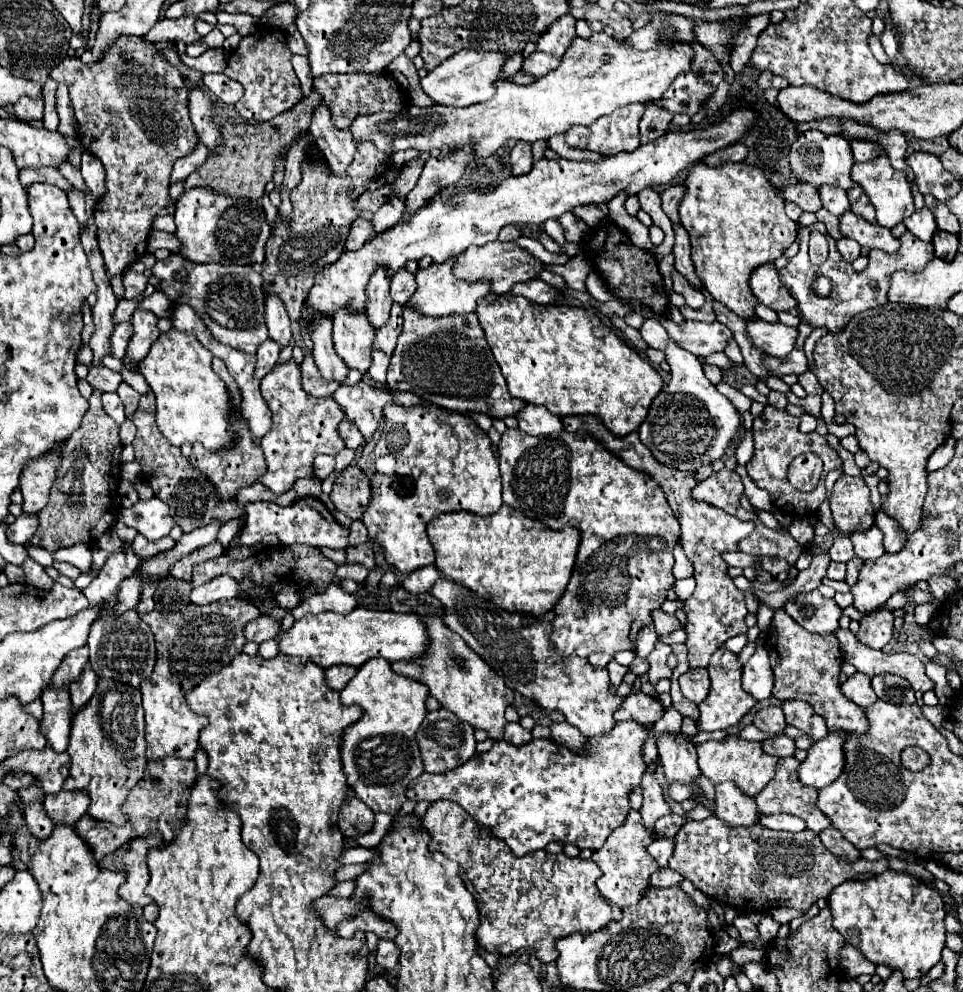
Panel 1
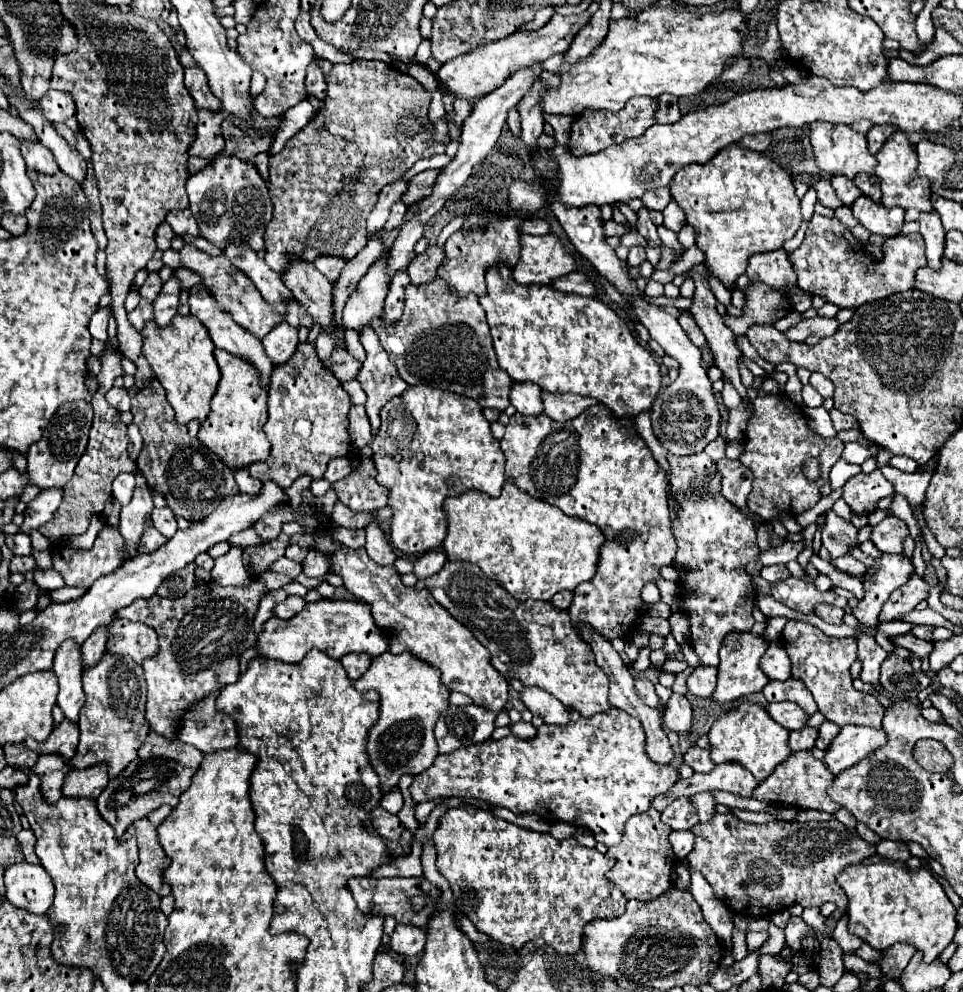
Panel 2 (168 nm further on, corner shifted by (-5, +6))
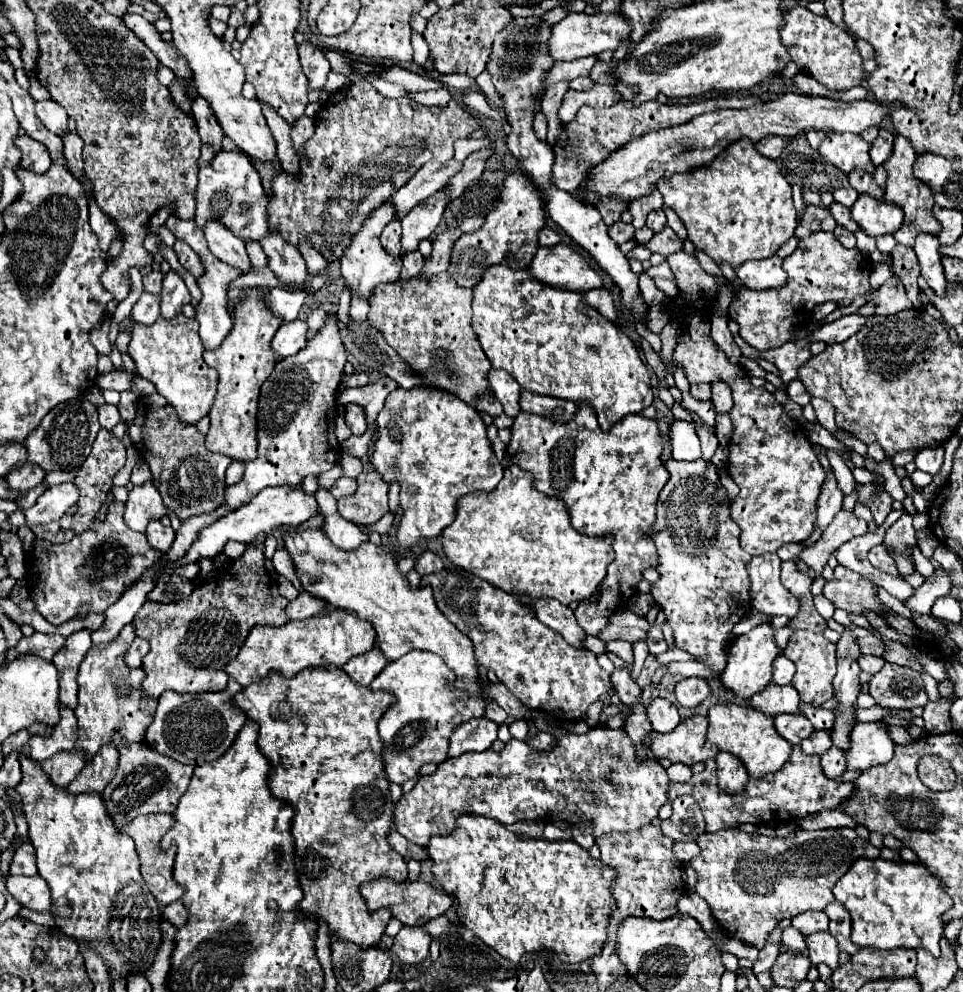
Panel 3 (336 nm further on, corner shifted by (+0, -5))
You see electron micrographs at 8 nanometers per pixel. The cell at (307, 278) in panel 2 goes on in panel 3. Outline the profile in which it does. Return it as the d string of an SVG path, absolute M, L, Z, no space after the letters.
M269 233L261 241L261 247L269 257L269 269L275 273L281 285L305 287L307 267L299 249L293 249L293 245L289 245L285 239L277 237L275 233Z

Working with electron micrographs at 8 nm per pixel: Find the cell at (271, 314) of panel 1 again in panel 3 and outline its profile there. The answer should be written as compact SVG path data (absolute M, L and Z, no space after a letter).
M209 221L209 225L205 225L205 239L209 243L211 253L221 259L223 263L239 269L241 273L249 273L253 269L249 255L245 251L245 241L241 241L239 237L233 237L233 233L225 227L221 227L215 221Z

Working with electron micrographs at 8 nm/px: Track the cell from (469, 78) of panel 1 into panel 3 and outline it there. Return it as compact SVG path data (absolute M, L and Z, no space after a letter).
M569 13L565 19L561 19L549 35L549 57L553 61L575 61L581 57L589 57L589 55L597 55L601 51L615 51L621 39L629 37L629 23L625 19L623 13L595 13L595 15L587 15L587 13Z

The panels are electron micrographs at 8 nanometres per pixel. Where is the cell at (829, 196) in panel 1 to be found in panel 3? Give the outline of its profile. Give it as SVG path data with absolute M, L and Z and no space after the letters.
M841 187L841 189L835 189L833 191L833 197L835 197L837 203L841 203L845 207L851 207L857 201L859 193L855 189L851 189L851 187Z

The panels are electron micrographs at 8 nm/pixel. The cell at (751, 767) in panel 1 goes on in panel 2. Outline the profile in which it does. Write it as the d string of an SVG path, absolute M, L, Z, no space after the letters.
M742 702L740 706L720 714L716 718L716 722L712 724L708 738L712 744L710 756L716 764L722 762L740 762L744 768L748 768L752 772L752 776L762 782L766 776L770 776L774 772L774 768L784 762L792 752L788 748L788 736L790 732L782 726L778 726L778 722L774 722L770 718L770 714L766 712L764 706L756 704L756 702Z

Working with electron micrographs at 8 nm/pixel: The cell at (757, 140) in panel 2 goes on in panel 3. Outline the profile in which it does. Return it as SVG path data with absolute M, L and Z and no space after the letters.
M765 137L765 141L755 143L755 149L769 159L777 159L789 141L791 139L783 139L783 137Z

